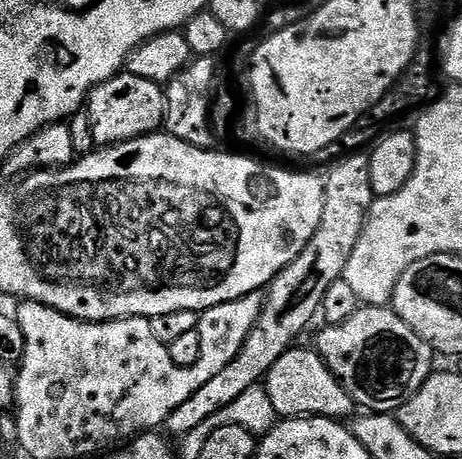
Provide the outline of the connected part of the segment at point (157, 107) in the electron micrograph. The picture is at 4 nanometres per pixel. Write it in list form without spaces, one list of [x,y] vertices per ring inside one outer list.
[[[122,70],[90,92],[87,113],[97,146],[112,146],[140,136],[152,136],[165,122],[165,90],[162,85],[147,82],[147,78]]]

